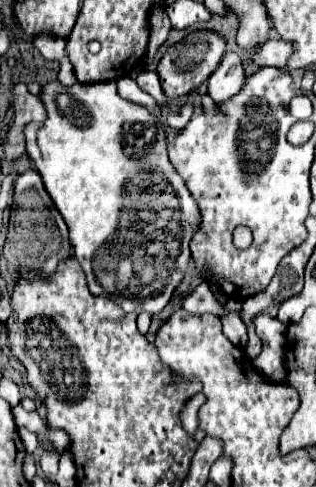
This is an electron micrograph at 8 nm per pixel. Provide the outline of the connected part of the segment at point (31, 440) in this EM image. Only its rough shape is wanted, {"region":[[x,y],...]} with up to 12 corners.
{"region":[[17,428],[27,454],[33,454],[39,440],[27,428]]}

